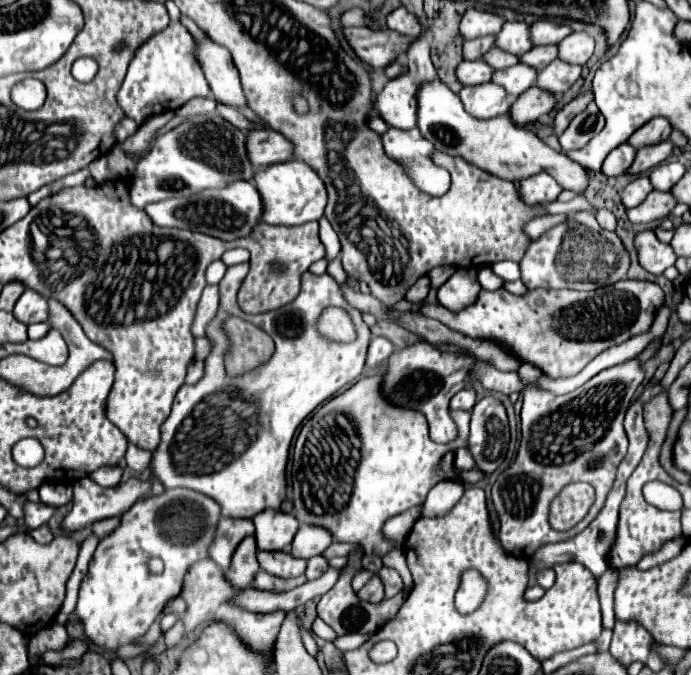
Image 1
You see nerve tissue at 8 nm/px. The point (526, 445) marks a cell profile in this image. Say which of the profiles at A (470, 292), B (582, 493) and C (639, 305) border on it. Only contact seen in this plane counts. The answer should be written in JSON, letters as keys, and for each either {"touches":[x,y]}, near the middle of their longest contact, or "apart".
{"A":"apart","B":{"touches":[580,519]},"C":{"touches":[529,363]}}

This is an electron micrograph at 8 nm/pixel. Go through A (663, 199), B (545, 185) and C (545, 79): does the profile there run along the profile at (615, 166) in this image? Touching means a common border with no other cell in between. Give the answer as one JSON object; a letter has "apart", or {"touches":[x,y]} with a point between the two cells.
{"A":"apart","B":"apart","C":"apart"}

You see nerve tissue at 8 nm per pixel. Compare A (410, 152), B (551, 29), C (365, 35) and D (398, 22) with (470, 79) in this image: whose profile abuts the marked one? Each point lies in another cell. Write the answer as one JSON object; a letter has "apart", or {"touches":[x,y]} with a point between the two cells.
{"A":"apart","B":"apart","C":"apart","D":"apart"}

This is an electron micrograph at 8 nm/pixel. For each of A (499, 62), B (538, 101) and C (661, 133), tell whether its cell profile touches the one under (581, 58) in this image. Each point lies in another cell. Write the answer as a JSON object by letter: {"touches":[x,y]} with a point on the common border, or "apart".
{"A":"apart","B":"apart","C":"apart"}

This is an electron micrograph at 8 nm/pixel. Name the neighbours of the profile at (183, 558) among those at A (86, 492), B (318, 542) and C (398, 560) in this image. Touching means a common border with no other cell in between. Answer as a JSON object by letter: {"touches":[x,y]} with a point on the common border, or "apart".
{"A":{"touches":[133,503]},"B":"apart","C":"apart"}

